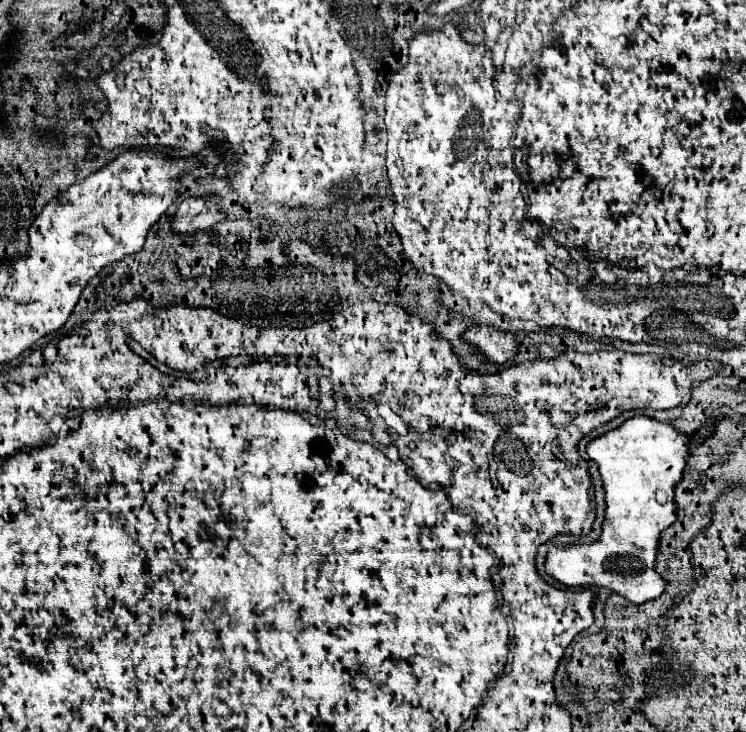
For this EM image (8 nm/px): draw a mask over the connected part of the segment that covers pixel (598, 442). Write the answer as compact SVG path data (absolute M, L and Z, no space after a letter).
M634 416L622 426L594 438L586 446L590 460L598 464L602 476L602 488L606 498L606 514L602 522L602 534L592 544L580 546L552 546L546 556L546 574L566 586L598 586L622 594L632 604L644 604L658 598L664 592L664 578L654 572L654 560L658 552L658 536L676 520L674 486L682 478L682 468L688 456L688 438L674 430L670 424L658 422L650 416Z

